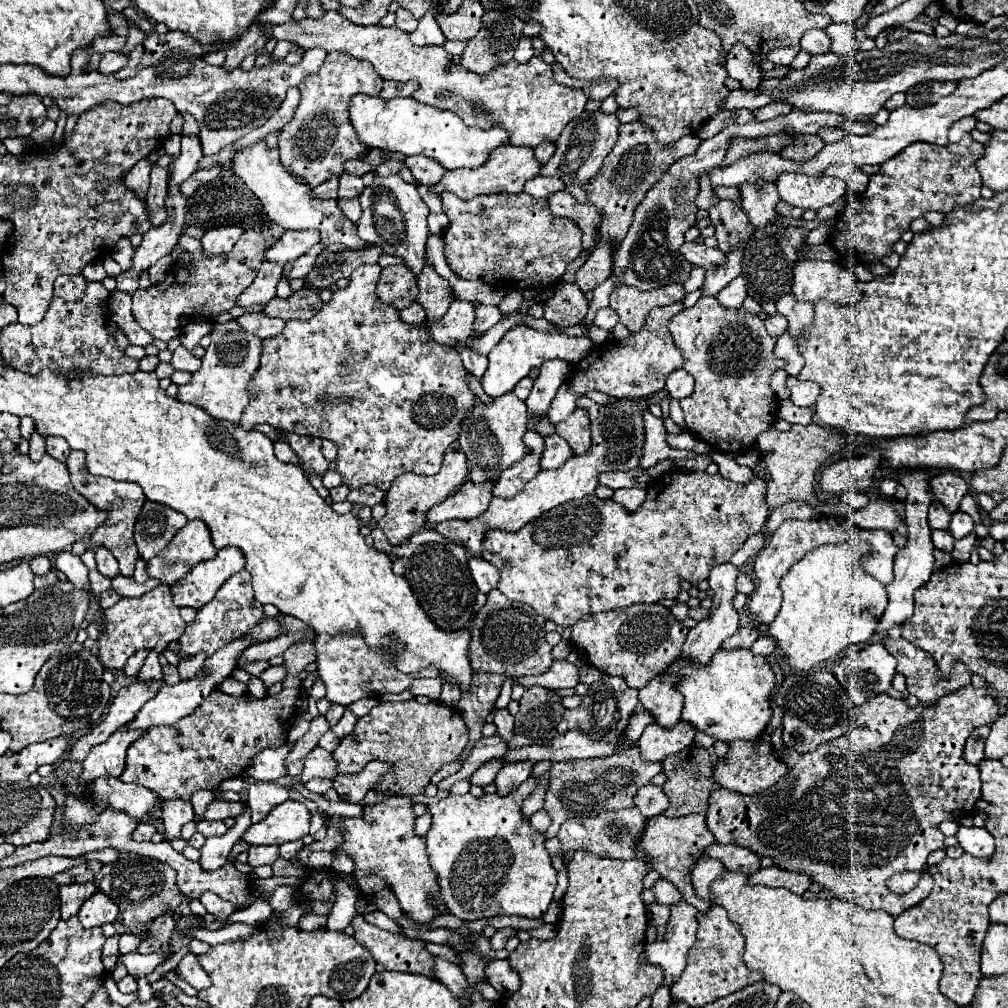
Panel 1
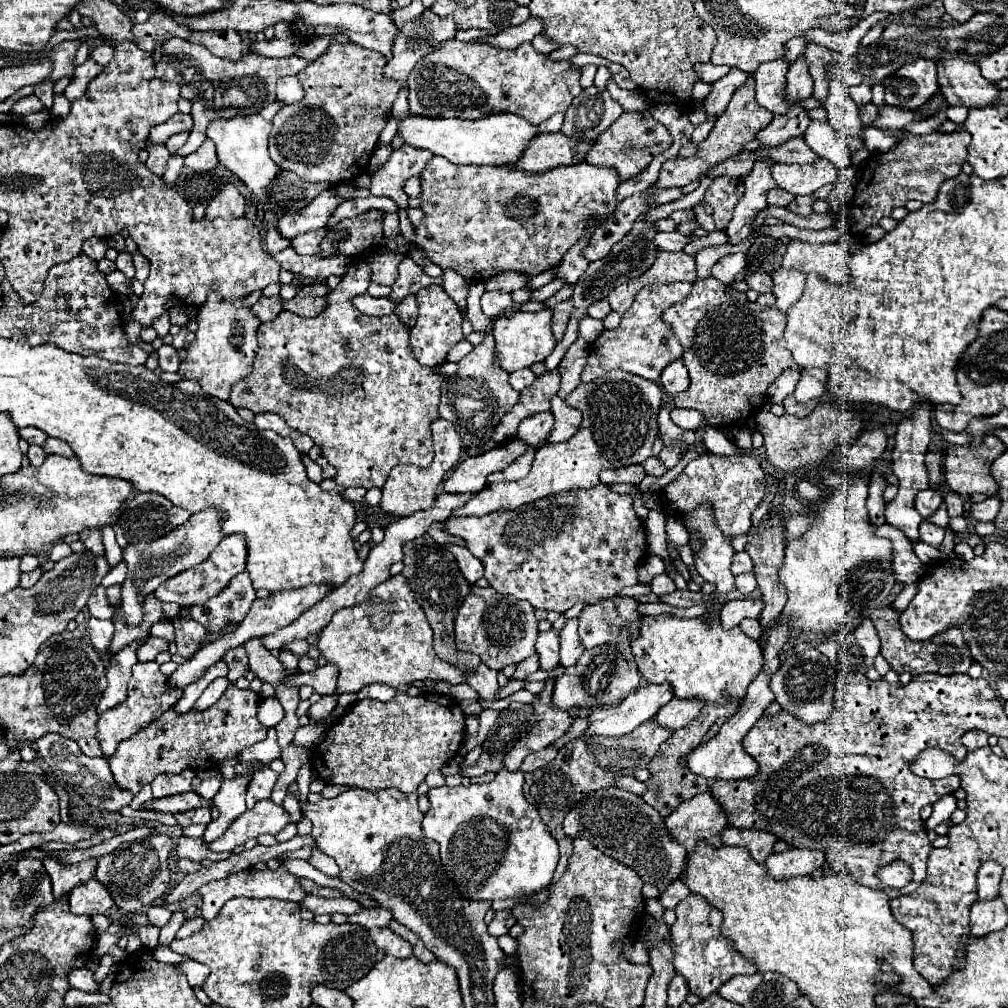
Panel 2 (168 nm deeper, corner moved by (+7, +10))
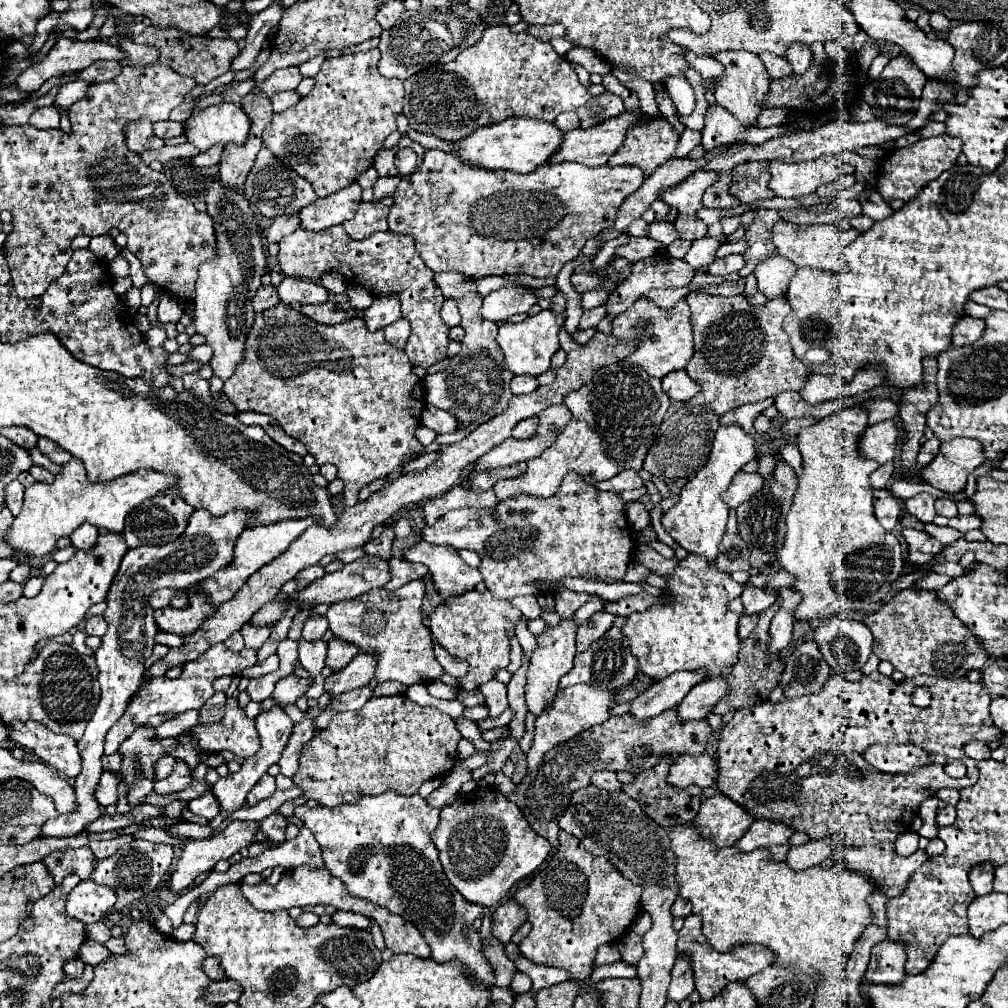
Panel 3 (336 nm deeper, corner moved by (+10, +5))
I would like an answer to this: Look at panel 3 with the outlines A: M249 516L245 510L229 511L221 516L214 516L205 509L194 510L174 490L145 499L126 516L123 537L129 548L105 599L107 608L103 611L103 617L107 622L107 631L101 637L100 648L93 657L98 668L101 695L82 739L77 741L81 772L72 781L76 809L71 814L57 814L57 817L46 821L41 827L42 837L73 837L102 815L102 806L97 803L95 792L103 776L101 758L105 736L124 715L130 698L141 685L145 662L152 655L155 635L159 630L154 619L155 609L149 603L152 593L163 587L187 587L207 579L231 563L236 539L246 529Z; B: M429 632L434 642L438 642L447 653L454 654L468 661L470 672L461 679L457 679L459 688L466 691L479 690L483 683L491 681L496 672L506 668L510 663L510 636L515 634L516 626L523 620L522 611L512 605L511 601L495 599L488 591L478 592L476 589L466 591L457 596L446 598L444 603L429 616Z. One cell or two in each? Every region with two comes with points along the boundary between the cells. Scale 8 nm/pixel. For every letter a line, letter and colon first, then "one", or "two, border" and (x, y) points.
A: two, border (195, 510), (189, 516), (183, 532), (175, 539), (165, 544), (143, 544), (129, 548)
B: one

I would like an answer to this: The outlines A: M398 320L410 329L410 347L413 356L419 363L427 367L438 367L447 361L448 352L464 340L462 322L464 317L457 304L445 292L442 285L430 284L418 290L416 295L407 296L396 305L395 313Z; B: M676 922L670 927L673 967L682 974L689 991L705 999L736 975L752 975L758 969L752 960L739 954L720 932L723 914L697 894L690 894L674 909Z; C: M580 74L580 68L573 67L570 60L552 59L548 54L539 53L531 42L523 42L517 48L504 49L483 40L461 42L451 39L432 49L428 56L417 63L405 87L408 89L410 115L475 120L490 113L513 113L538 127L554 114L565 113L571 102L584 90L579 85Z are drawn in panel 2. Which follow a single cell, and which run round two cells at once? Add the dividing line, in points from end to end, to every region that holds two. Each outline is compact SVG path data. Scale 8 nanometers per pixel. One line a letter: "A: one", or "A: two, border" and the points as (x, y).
A: two, border (416, 295), (415, 300), (418, 311), (411, 329)
B: one
C: one

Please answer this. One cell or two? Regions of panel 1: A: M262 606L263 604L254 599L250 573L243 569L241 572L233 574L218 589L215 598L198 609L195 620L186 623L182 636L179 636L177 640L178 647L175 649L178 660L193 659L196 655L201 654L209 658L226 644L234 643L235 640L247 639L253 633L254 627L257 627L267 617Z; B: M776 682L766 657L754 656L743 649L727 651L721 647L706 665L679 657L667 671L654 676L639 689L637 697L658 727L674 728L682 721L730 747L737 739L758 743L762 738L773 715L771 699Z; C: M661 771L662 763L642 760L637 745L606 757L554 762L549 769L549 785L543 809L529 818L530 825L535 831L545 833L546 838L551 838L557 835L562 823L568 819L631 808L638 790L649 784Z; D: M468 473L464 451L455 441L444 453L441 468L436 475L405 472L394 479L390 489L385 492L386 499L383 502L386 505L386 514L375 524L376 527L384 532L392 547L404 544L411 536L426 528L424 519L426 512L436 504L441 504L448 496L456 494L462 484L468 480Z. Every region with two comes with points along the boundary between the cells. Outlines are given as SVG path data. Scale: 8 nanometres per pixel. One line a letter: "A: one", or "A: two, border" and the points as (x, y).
A: one
B: two, border (667, 671), (669, 670), (680, 677), (675, 684), (675, 689), (682, 696), (681, 720)
C: two, border (543, 807), (551, 820), (545, 832)
D: one

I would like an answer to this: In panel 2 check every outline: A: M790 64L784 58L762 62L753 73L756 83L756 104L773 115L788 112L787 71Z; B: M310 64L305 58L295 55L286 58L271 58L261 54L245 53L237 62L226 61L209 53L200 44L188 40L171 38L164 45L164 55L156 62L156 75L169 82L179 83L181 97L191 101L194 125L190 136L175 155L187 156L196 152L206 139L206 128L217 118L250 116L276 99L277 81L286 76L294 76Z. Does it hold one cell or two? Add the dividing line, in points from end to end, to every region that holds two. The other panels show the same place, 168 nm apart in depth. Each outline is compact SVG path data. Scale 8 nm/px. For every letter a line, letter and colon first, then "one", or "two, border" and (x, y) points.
A: one
B: one

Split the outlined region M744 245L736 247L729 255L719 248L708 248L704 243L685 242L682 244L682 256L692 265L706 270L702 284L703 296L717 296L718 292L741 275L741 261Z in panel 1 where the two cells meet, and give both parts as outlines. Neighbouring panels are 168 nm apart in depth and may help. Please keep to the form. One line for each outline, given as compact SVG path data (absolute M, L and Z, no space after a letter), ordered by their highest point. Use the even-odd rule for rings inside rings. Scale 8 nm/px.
M684 241L681 252L692 265L700 266L705 270L726 264L726 255L719 251L719 248L708 248L704 243Z
M744 245L736 247L733 252L726 255L726 264L722 267L715 267L706 270L702 284L703 296L717 296L718 292L734 281L734 278L741 275L741 261Z

